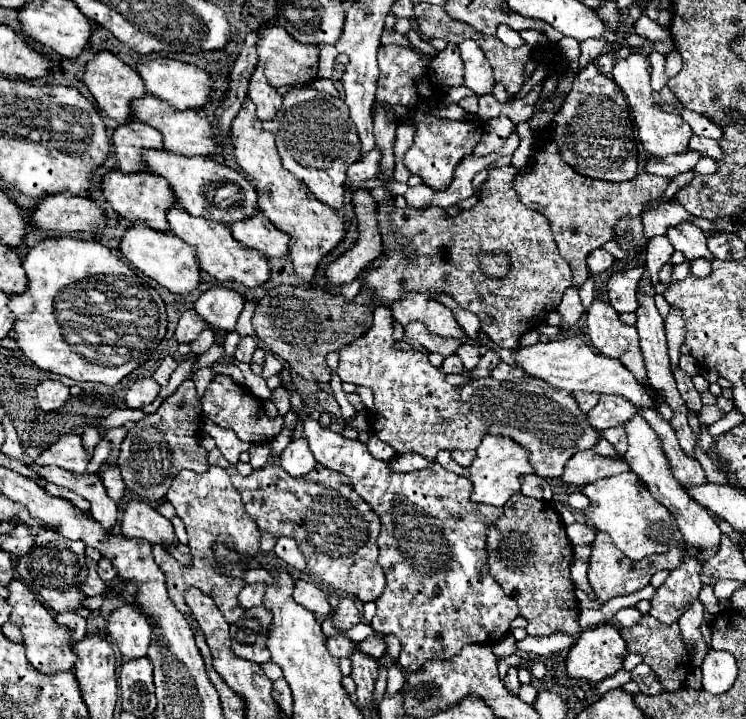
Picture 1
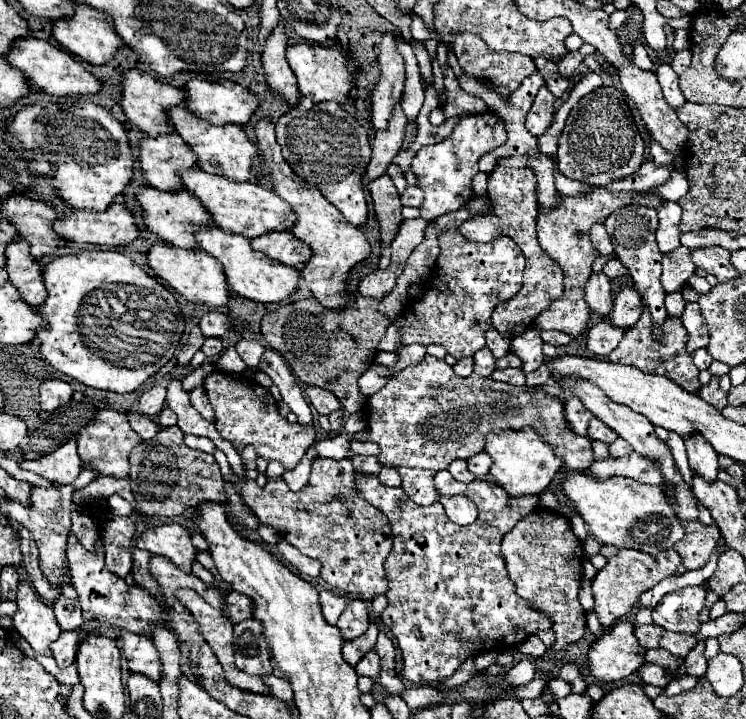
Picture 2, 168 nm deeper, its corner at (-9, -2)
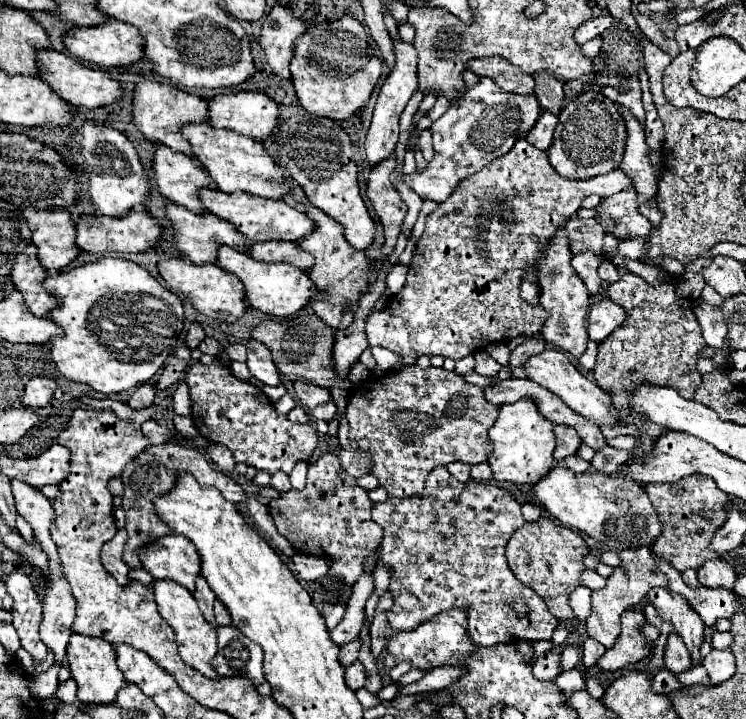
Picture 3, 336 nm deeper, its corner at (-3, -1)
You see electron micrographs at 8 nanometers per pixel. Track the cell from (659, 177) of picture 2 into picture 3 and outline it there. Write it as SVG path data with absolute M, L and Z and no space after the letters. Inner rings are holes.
M520 137L506 155L490 161L490 165L474 173L474 177L460 181L454 193L426 217L426 229L422 239L416 243L416 255L410 261L404 289L390 299L386 309L370 313L366 321L370 345L386 347L402 357L442 355L462 359L478 349L486 349L494 341L510 341L518 335L534 335L546 321L548 313L540 305L528 305L522 301L518 285L524 267L534 265L534 257L546 249L546 241L554 237L554 231L580 209L580 201L584 197L598 195L604 199L630 189L632 185L634 179L622 169L586 181L564 179L554 173L546 151L536 149L524 137ZM502 205L510 205L510 209L518 213L518 221L510 229L506 229L500 221L502 213L498 213L498 209L502 209Z

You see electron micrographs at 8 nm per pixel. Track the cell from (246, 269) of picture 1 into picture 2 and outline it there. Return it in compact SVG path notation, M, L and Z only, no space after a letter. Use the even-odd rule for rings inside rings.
M202 226L196 234L196 240L204 252L208 252L210 256L214 256L216 260L222 262L224 272L226 272L226 280L238 296L244 296L248 300L262 302L262 304L278 304L298 290L300 274L296 272L296 268L280 264L280 262L268 258L266 254L252 250L250 240L246 240L244 236L228 234L216 226L214 228Z

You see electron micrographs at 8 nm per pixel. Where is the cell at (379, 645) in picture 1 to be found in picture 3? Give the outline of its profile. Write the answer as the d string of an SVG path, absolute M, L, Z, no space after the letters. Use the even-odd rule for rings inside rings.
M354 661L352 665L346 667L346 685L350 689L360 689L364 687L364 681L366 681L366 673L364 673L364 665L360 661Z

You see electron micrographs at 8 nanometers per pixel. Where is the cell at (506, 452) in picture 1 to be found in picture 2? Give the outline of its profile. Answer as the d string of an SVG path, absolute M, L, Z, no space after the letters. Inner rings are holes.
M534 428L504 430L500 434L490 432L486 438L486 452L494 460L490 476L510 496L540 494L550 484L554 474L562 468L562 460L554 454L554 450L540 438L540 434Z

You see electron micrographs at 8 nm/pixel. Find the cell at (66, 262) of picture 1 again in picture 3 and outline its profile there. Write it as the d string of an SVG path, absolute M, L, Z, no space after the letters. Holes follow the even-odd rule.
M100 257L94 263L84 263L70 271L60 271L54 277L46 277L42 287L58 299L58 307L54 307L48 317L64 329L64 335L50 339L50 353L58 371L70 381L90 385L94 391L106 395L128 391L138 383L142 385L150 381L164 365L170 349L176 351L178 347L184 323L184 309L178 295L162 287L144 267L132 261L120 257Z

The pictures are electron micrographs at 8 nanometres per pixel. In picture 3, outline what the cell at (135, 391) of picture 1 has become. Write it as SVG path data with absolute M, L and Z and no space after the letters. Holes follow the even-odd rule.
M148 383L142 385L142 387L138 387L134 391L134 395L130 397L130 401L128 401L128 405L132 409L144 409L144 407L150 407L152 403L154 403L154 389Z

